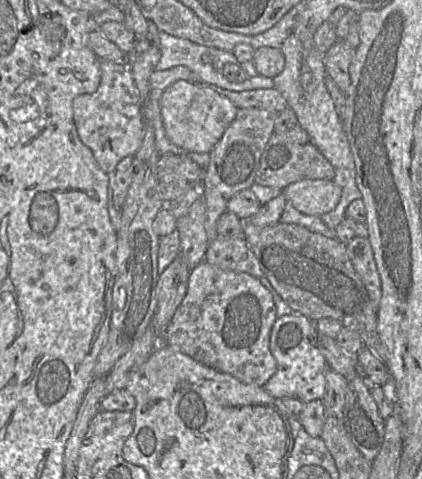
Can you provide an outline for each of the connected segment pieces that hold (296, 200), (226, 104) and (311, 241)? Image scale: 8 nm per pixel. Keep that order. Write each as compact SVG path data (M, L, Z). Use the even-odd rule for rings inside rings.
M315 179L294 182L282 193L299 212L321 217L335 209L342 189L333 180Z
M178 80L165 89L160 99L160 112L169 140L183 150L210 153L235 119L238 108L225 96L197 83Z
M244 222L242 237L259 261L266 279L293 313L303 315L314 323L322 318L337 320L343 327L355 331L363 346L371 349L387 366L387 350L377 332L378 309L356 273L346 245L337 238L282 222L265 227Z

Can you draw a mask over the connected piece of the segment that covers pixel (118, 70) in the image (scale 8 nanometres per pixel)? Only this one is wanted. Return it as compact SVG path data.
M100 60L100 70L101 79L96 91L77 96L72 109L79 138L92 151L99 168L109 173L123 158L133 157L138 151L144 136L145 120L129 66Z

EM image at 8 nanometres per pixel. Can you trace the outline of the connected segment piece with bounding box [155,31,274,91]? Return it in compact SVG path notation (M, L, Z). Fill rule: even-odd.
M162 31L159 32L159 49L161 51L161 57L155 66L155 70L167 70L175 66L186 66L193 73L198 75L200 81L216 85L224 89L230 89L229 91L246 91L274 87L273 78L261 75L249 77L244 85L236 85L236 83L232 83L227 80L222 74L224 65L236 64L239 66L240 63L232 52L215 47L199 45L190 40L177 38Z

